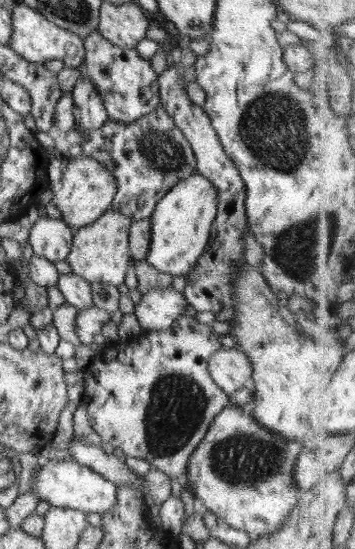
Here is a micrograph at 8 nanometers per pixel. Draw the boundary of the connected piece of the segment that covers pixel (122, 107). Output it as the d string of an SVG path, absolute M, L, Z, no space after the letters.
M98 29L89 33L87 39L83 41L86 59L83 65L81 65L81 68L79 68L82 72L81 76L84 78L91 78L92 82L96 85L109 118L120 124L128 124L159 107L160 95L158 90L158 75L152 70L152 63L150 61L141 58L134 49L121 48L117 45L113 45L113 43L107 41L107 39L103 39Z

